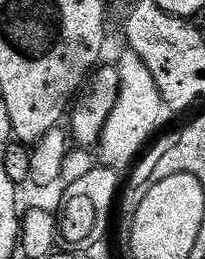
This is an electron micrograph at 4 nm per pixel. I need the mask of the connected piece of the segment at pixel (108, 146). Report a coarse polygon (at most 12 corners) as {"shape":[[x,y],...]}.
{"shape":[[129,49],[116,60],[116,105],[96,144],[101,166],[129,168],[164,112]]}

